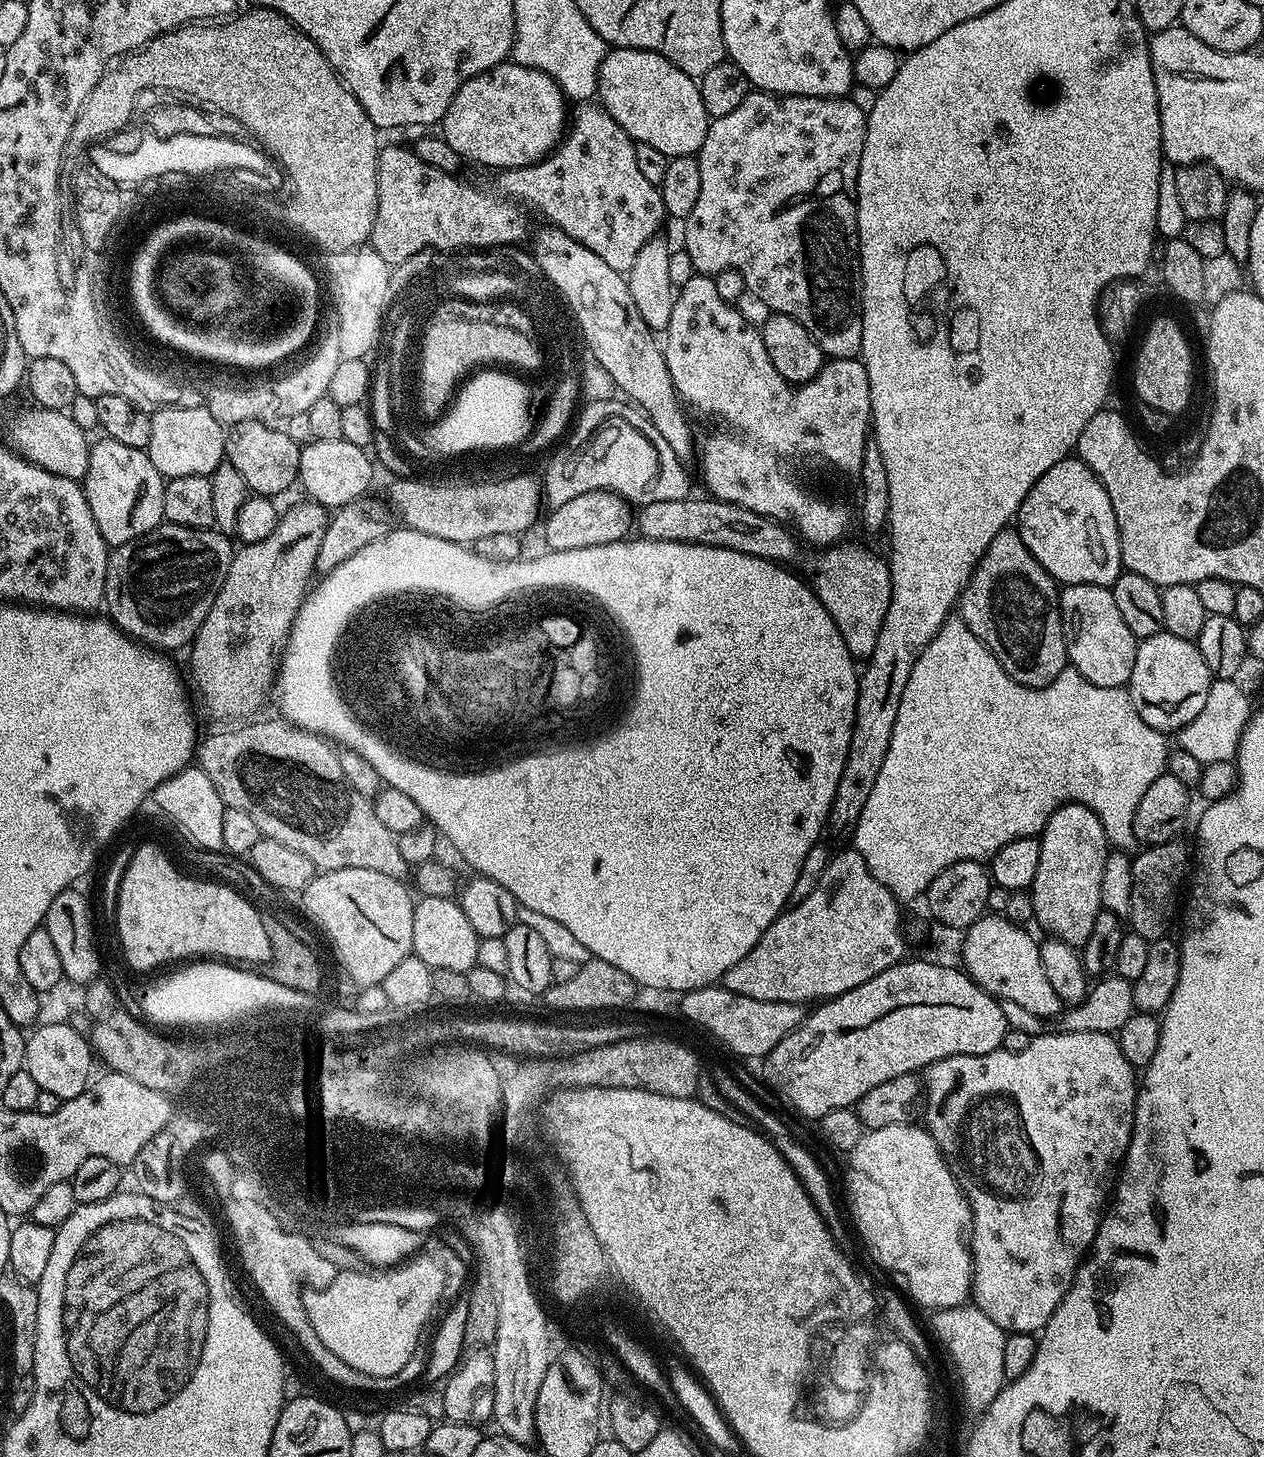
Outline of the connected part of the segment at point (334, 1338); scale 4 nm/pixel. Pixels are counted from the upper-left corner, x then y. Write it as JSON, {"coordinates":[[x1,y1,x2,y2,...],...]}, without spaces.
{"coordinates":[[412,1258,399,1266,385,1267,383,1270,368,1270,370,1272,340,1270,330,1286,313,1291,313,1296,309,1295,304,1305,310,1314,314,1330,318,1330,318,1338,322,1338,322,1344,338,1354,342,1362,354,1366,354,1370,362,1370,362,1374,396,1376,398,1370,402,1370,406,1362,417,1355,420,1335,423,1334,440,1296,445,1295,445,1275,438,1270,434,1259,418,1259]]}

